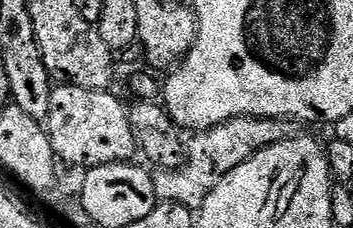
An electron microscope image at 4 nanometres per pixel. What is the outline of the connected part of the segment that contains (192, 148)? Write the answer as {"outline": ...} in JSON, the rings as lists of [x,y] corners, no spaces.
{"outline":[[[238,116],[216,127],[195,131],[191,135],[193,137],[187,139],[181,168],[159,169],[153,173],[153,189],[158,200],[161,203],[184,205],[191,210],[201,208],[208,194],[224,177],[234,172],[236,166],[249,160],[254,152],[293,137],[296,132],[294,128],[293,121]]]}

